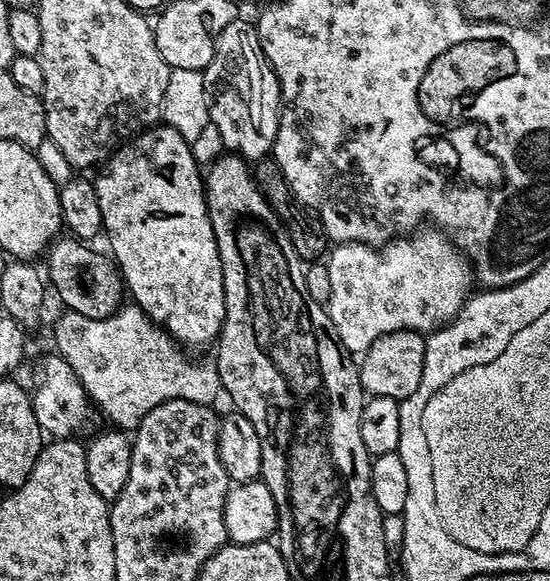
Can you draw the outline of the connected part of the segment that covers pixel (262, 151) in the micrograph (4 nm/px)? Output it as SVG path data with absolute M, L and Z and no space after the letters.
M235 20L220 32L216 40L216 48L212 60L201 71L204 82L204 92L209 102L210 123L218 129L218 138L226 145L229 153L239 158L257 160L267 157L274 149L276 132L278 131L278 111L282 108L282 89L278 83L276 72L270 66L269 60L260 48L258 32L253 21Z

